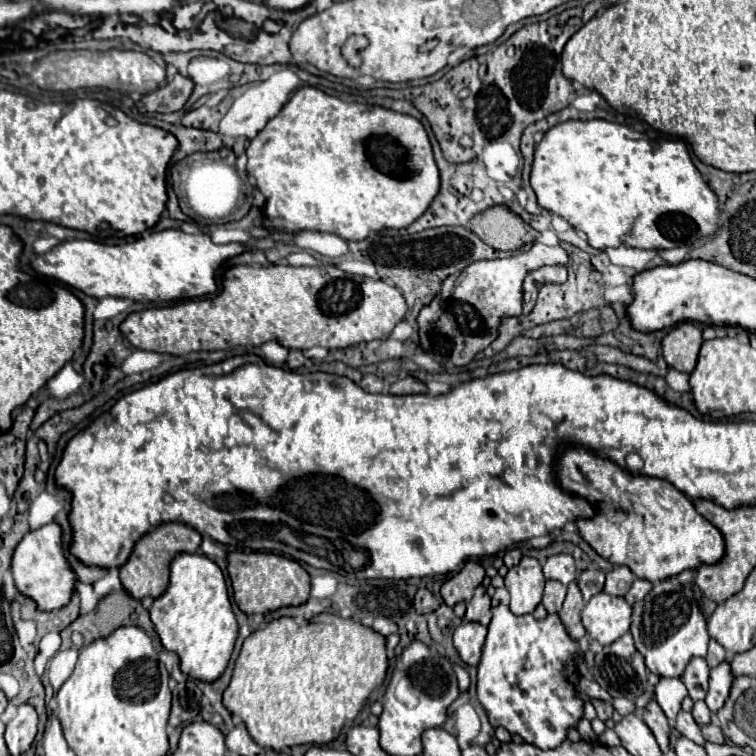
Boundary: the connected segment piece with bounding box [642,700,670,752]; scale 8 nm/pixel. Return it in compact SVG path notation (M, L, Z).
M650 700L642 712L642 720L646 722L646 726L652 730L658 746L662 752L668 752L670 746L668 746L668 734L670 734L670 728L668 728L668 720L664 716L664 712L660 710L660 706Z

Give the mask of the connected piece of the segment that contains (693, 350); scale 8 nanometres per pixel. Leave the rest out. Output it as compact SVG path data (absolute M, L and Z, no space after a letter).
M682 322L670 330L662 340L662 354L670 368L678 372L692 372L702 346L702 332L692 322Z

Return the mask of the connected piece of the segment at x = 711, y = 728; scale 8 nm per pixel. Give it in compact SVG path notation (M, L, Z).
M714 724L702 726L702 736L704 736L704 740L708 740L708 742L712 742L712 744L724 744L724 742L726 742L720 726L714 726Z

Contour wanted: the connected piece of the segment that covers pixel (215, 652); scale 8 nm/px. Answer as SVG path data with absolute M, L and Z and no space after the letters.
M178 554L170 564L168 590L150 606L150 620L162 646L178 654L180 670L186 676L202 682L214 682L222 676L238 636L238 624L224 574L212 560L200 554Z

